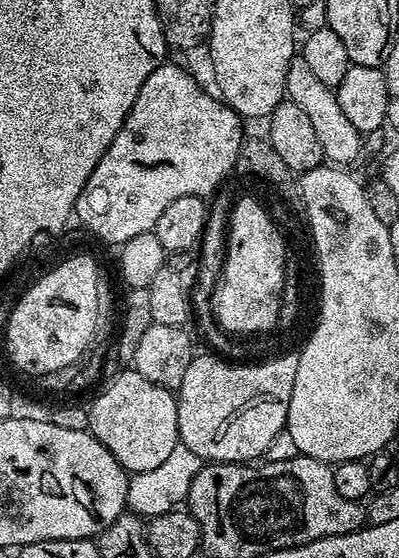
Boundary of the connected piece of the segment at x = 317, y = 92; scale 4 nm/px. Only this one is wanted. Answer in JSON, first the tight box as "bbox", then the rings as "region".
{"bbox":[285,54,363,166],"region":[[[300,54],[294,55],[291,66],[287,66],[285,95],[291,102],[295,102],[295,106],[302,108],[307,113],[307,119],[314,124],[322,157],[337,166],[353,166],[349,164],[355,163],[361,156],[363,133],[355,130],[355,125],[343,115],[336,91],[319,82],[319,77]]]}

